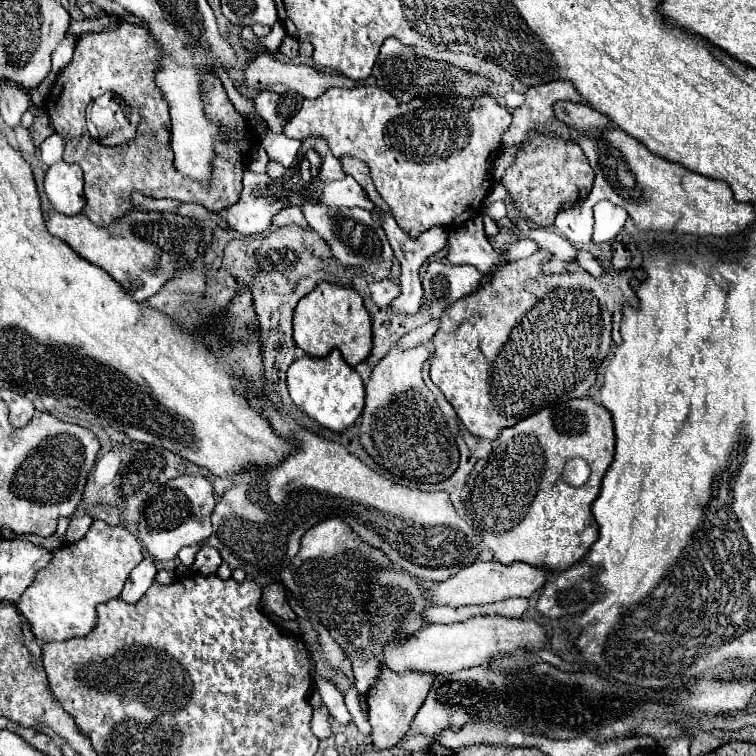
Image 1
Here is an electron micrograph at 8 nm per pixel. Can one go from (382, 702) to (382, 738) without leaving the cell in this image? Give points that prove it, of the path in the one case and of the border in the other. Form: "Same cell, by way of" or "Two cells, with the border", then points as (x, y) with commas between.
Same cell, by way of (383, 720)

